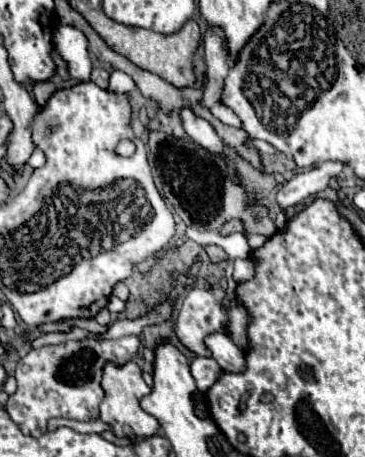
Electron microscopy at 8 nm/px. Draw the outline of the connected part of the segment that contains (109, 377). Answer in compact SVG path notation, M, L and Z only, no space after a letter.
M109 361L109 365L105 365L103 369L103 379L101 379L101 387L105 391L105 399L101 401L101 421L109 423L113 427L113 433L117 437L123 435L123 427L129 425L131 431L137 435L137 437L151 437L153 433L157 433L159 429L159 423L153 415L145 413L141 407L139 407L139 399L143 395L147 395L151 389L147 387L147 383L143 381L141 377L141 369L135 365L135 363L125 363L121 367L113 365Z

